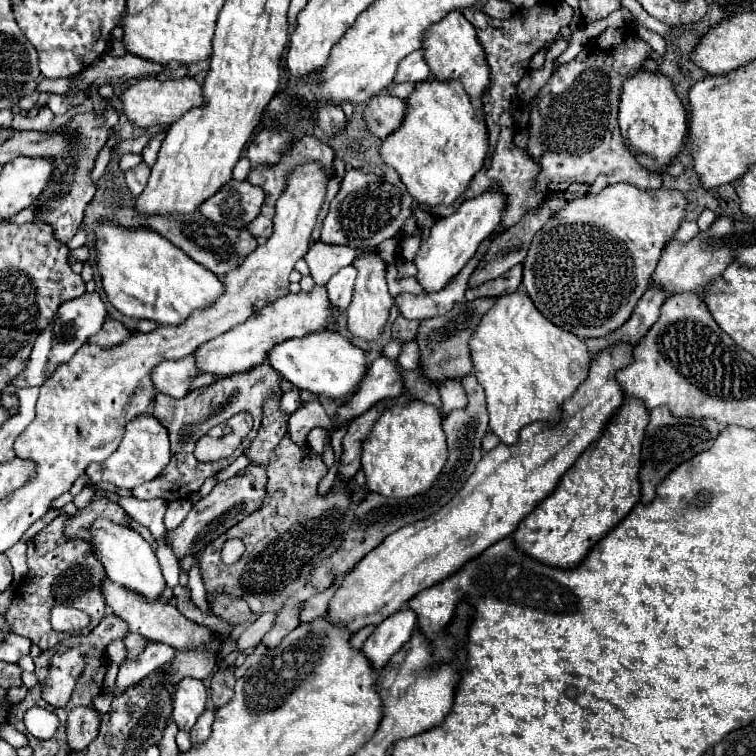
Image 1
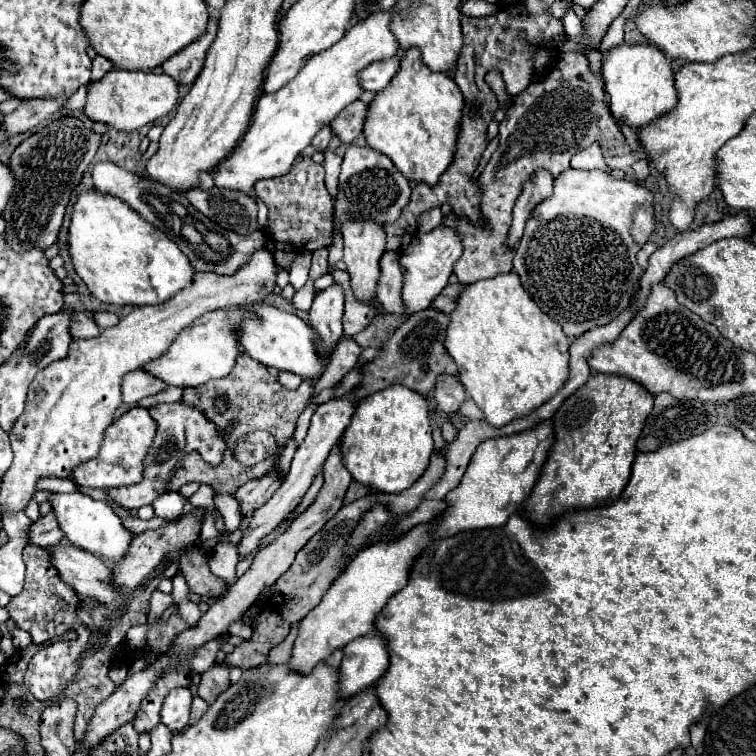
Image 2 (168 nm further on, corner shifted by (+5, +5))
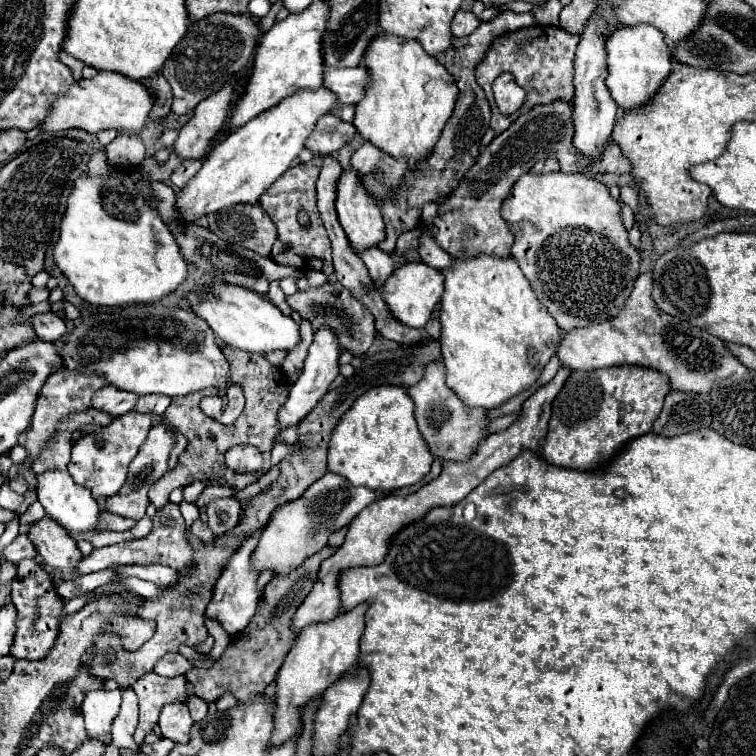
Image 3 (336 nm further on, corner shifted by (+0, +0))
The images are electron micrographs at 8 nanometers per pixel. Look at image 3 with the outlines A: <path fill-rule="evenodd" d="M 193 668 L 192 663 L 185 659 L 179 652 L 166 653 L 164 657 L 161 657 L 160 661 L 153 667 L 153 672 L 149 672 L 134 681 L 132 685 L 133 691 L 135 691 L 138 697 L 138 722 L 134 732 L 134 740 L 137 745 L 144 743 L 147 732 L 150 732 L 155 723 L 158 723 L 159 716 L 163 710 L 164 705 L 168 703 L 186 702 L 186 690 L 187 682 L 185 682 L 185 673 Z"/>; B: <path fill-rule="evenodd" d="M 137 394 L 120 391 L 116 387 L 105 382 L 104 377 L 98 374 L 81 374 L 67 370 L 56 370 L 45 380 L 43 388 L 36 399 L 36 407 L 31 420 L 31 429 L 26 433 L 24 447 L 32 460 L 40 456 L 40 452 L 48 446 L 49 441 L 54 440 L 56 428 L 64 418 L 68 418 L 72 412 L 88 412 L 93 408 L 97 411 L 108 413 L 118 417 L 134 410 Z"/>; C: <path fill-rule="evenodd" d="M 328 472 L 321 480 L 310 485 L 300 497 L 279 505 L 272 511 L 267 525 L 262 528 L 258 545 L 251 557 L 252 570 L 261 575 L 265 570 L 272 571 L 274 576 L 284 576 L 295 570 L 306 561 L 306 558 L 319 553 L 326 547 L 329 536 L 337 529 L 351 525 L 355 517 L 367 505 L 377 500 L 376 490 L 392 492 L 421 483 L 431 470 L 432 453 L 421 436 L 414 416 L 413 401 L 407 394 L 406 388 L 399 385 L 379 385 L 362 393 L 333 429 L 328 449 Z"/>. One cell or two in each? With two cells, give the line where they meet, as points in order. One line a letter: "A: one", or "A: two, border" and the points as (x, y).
A: two, border (153, 672), (166, 677), (178, 674), (183, 676)
B: two, border (108, 384), (100, 388), (91, 397), (90, 407)
C: two, border (328, 472), (336, 472), (353, 485), (365, 486), (373, 491)

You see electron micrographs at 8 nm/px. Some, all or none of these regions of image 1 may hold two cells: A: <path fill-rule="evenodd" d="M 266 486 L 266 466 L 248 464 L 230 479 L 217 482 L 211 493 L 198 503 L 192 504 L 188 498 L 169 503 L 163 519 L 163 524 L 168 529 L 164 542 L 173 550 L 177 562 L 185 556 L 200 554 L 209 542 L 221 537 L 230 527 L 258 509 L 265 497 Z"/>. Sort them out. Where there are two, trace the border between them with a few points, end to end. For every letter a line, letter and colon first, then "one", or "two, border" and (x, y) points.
A: two, border (192, 504), (182, 521), (168, 530)

